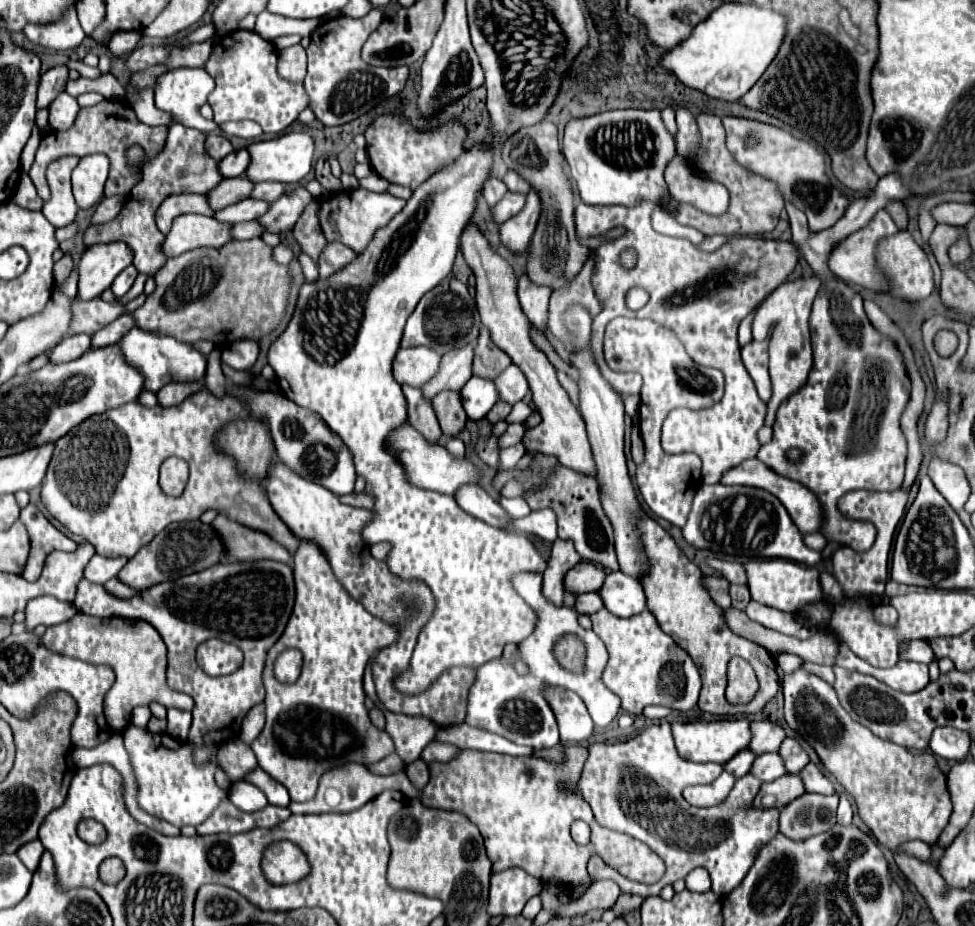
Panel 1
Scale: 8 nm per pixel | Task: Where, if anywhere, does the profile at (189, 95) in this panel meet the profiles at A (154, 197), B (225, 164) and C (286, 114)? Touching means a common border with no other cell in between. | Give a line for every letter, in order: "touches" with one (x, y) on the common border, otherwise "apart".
A: touches (190, 126)
B: apart
C: touches (207, 98)

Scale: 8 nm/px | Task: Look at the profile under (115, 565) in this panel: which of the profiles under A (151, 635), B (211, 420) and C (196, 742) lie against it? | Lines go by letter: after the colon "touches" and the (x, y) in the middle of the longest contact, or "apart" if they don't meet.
A: apart
B: touches (111, 557)
C: touches (92, 582)

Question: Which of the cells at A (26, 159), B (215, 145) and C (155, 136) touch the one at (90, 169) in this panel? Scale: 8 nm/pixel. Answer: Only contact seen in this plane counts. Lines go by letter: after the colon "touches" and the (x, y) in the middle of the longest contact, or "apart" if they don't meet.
A: apart
B: apart
C: touches (109, 166)

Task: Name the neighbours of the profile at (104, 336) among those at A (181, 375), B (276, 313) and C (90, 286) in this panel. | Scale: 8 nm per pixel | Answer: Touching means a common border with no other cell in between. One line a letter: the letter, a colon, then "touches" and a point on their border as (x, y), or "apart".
A: touches (124, 334)
B: touches (132, 319)
C: apart

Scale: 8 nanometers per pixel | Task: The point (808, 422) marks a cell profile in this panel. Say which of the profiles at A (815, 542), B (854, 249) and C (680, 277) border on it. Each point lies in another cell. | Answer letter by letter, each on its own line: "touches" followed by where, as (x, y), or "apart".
A: touches (824, 535)
B: touches (838, 242)
C: touches (798, 250)

